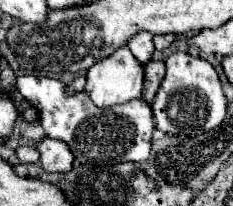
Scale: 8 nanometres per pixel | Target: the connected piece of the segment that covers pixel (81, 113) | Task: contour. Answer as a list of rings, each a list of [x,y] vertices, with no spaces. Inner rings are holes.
[[[19,76],[17,90],[39,110],[45,136],[63,140],[79,164],[145,162],[149,158],[155,124],[153,112],[145,100],[131,100],[109,108],[97,108],[85,92],[67,94],[67,84],[61,80],[37,76]]]

